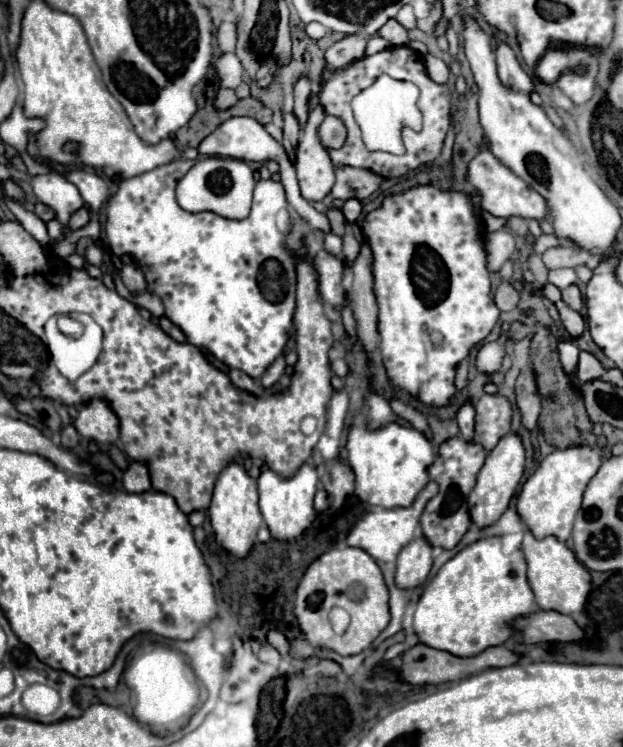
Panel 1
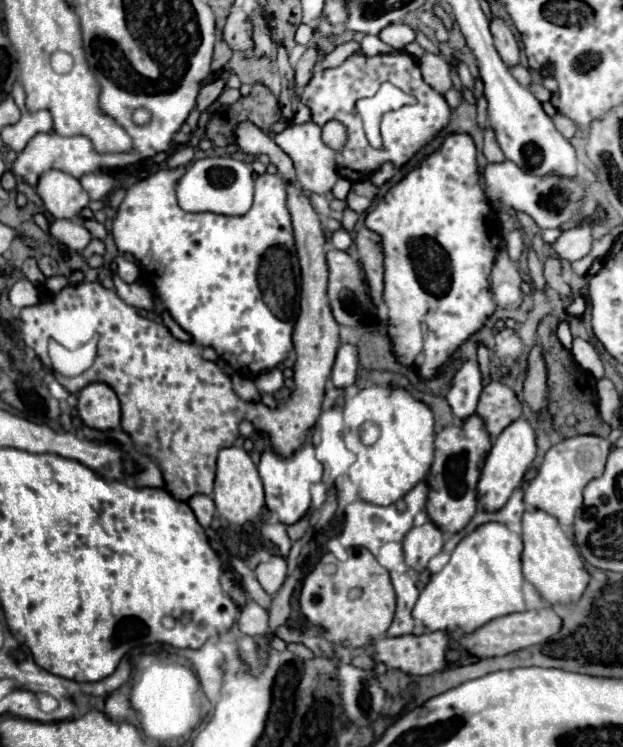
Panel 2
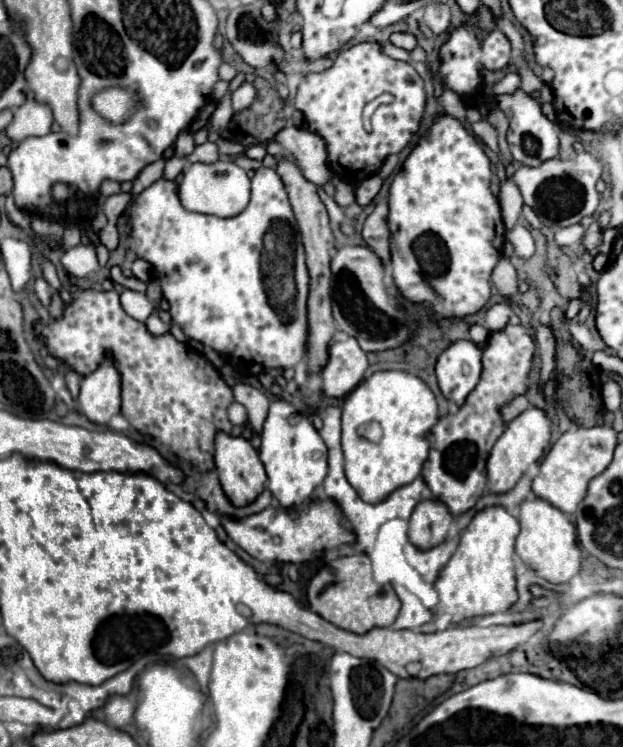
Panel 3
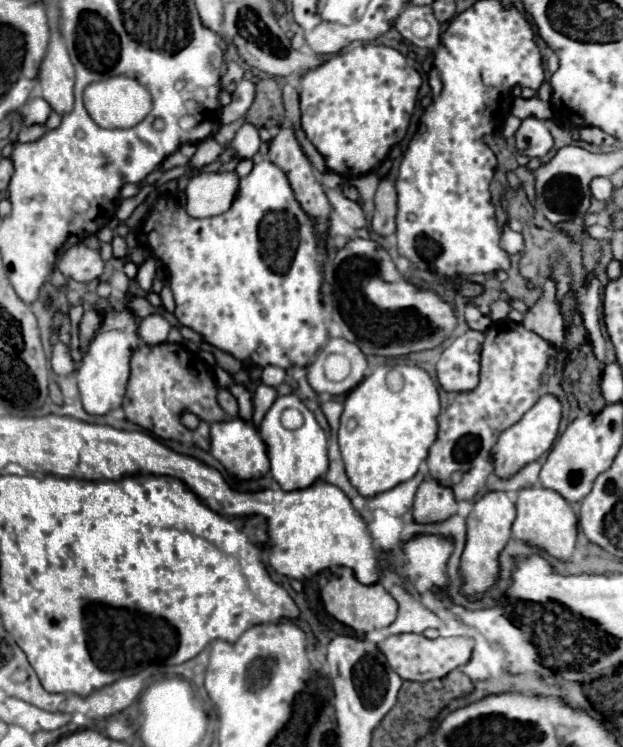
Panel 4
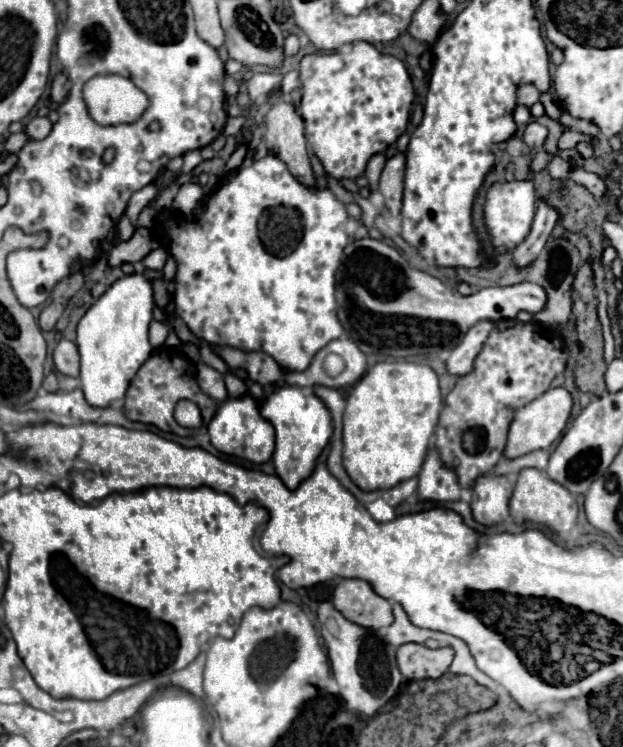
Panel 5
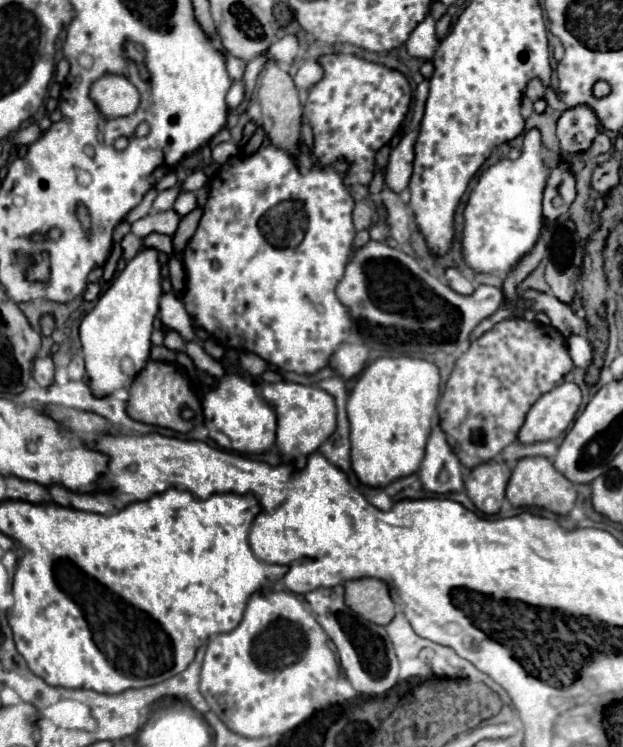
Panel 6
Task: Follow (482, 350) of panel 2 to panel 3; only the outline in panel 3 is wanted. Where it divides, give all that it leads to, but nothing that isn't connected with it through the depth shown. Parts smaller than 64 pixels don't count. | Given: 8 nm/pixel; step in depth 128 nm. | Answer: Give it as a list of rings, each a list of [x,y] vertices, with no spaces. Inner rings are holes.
[[[474,324],[469,329],[470,340],[476,342],[480,348],[484,348],[486,338],[488,338],[488,330],[479,324]]]

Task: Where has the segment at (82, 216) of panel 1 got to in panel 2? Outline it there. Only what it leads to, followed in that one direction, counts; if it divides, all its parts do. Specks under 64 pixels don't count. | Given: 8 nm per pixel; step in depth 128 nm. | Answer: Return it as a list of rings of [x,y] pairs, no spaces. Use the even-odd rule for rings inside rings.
[[[84,220],[82,222],[84,224],[84,228],[94,236],[94,238],[98,238],[98,240],[104,240],[106,238],[106,228],[104,228],[104,224],[100,224],[100,222],[96,222],[96,220]]]

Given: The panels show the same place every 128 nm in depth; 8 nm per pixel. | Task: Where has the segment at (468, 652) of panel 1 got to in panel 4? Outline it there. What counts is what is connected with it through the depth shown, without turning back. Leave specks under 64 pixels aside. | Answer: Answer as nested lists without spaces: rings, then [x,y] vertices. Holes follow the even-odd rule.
[[[486,492],[474,502],[474,510],[466,518],[468,540],[466,540],[466,548],[464,548],[462,564],[460,564],[460,570],[464,576],[462,594],[468,596],[470,600],[480,598],[482,592],[496,582],[498,554],[510,540],[510,534],[512,534],[510,528],[512,528],[514,516],[516,516],[516,508],[506,492]]]

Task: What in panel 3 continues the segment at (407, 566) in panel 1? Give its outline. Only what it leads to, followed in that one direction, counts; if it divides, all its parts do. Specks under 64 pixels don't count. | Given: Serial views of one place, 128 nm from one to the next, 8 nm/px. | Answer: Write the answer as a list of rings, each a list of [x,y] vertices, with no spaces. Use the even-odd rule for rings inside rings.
[[[438,498],[422,500],[420,504],[416,504],[410,516],[408,536],[412,544],[416,544],[418,548],[424,548],[424,550],[432,548],[448,536],[448,528],[452,520],[454,520],[452,512]]]

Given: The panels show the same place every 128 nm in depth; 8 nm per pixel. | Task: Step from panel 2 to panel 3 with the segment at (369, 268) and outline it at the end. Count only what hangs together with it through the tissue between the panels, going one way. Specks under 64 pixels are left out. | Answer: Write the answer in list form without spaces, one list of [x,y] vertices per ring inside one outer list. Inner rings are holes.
[[[380,200],[374,212],[366,218],[362,236],[366,244],[386,262],[390,256],[390,228],[388,228],[388,202]]]

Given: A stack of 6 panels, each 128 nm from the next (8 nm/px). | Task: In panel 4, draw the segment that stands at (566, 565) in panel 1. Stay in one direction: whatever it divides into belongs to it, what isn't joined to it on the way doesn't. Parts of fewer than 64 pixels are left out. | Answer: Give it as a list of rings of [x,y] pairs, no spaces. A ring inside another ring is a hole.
[[[532,486],[532,488],[522,488],[518,492],[518,502],[516,502],[516,520],[512,526],[512,534],[532,546],[542,546],[548,554],[568,560],[572,556],[574,544],[576,544],[576,534],[578,534],[578,518],[568,500],[560,496],[558,492],[552,492],[550,488],[542,486]]]

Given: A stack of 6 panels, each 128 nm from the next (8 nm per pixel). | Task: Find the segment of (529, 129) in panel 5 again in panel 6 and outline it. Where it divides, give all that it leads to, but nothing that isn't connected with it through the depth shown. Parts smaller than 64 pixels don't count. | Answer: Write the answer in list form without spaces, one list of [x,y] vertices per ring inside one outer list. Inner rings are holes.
[[[538,130],[526,132],[518,160],[502,158],[480,174],[464,208],[464,230],[460,242],[464,264],[470,270],[482,274],[508,274],[528,252],[532,252],[546,224],[542,214],[542,194],[548,174],[550,168],[542,156]]]

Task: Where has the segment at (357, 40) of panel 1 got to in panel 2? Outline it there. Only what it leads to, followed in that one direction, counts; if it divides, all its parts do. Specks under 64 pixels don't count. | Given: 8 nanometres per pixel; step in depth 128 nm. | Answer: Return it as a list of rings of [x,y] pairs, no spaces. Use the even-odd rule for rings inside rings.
[[[358,42],[340,44],[340,46],[336,46],[336,50],[334,50],[332,54],[324,56],[318,66],[320,66],[320,68],[336,68],[336,66],[340,66],[348,56],[352,56],[352,54],[358,52],[358,50],[360,50],[360,44],[358,44]]]

